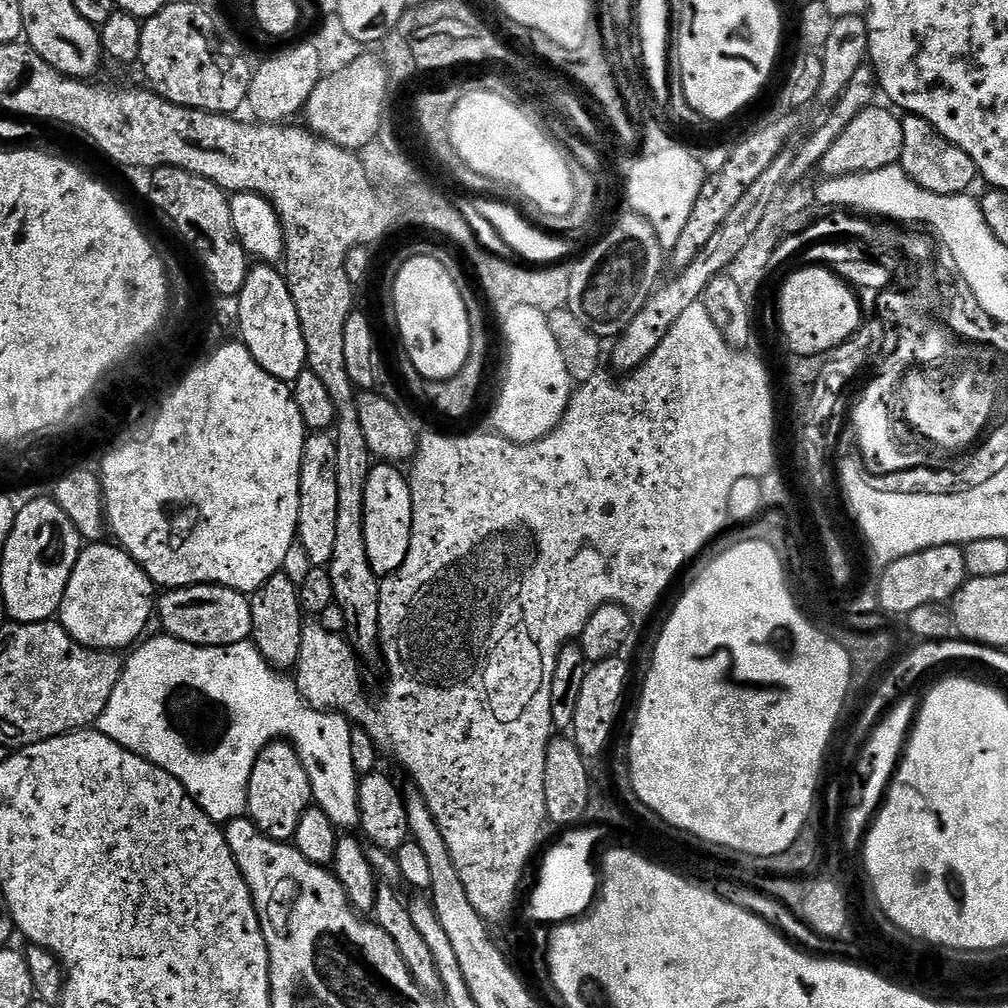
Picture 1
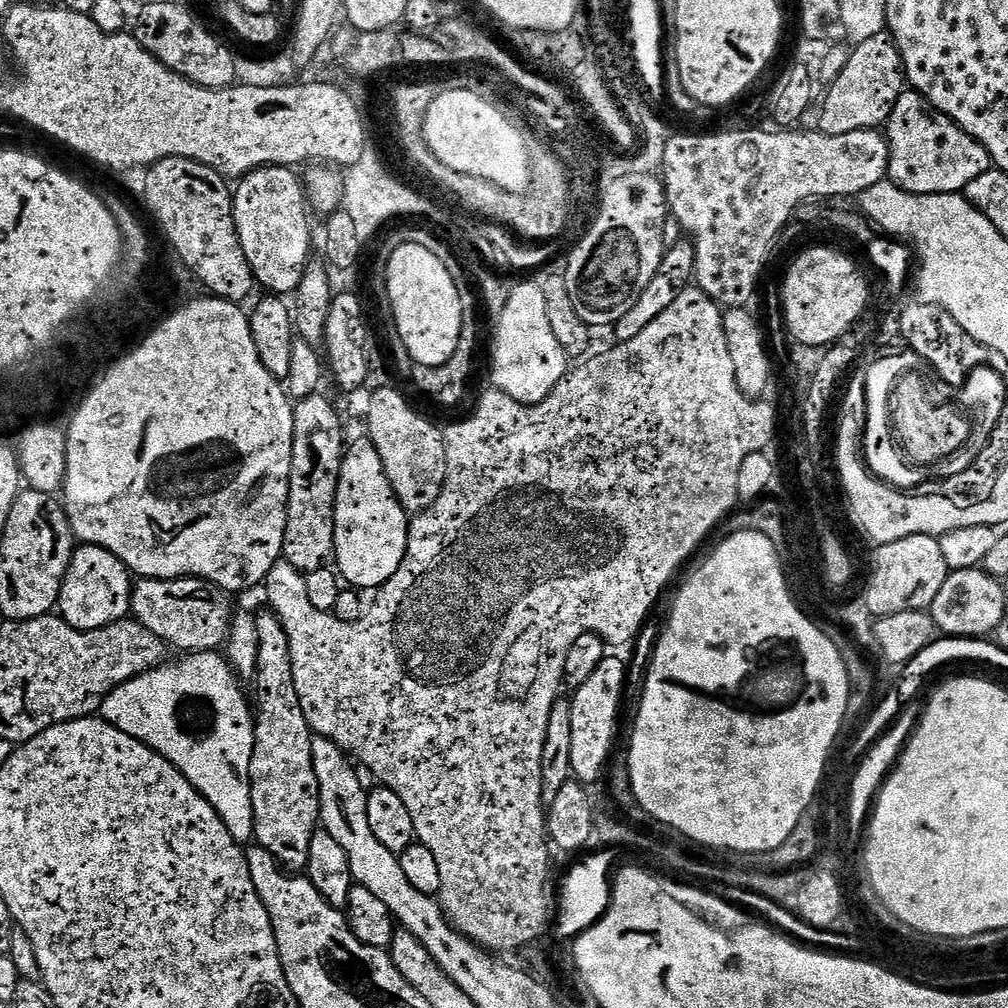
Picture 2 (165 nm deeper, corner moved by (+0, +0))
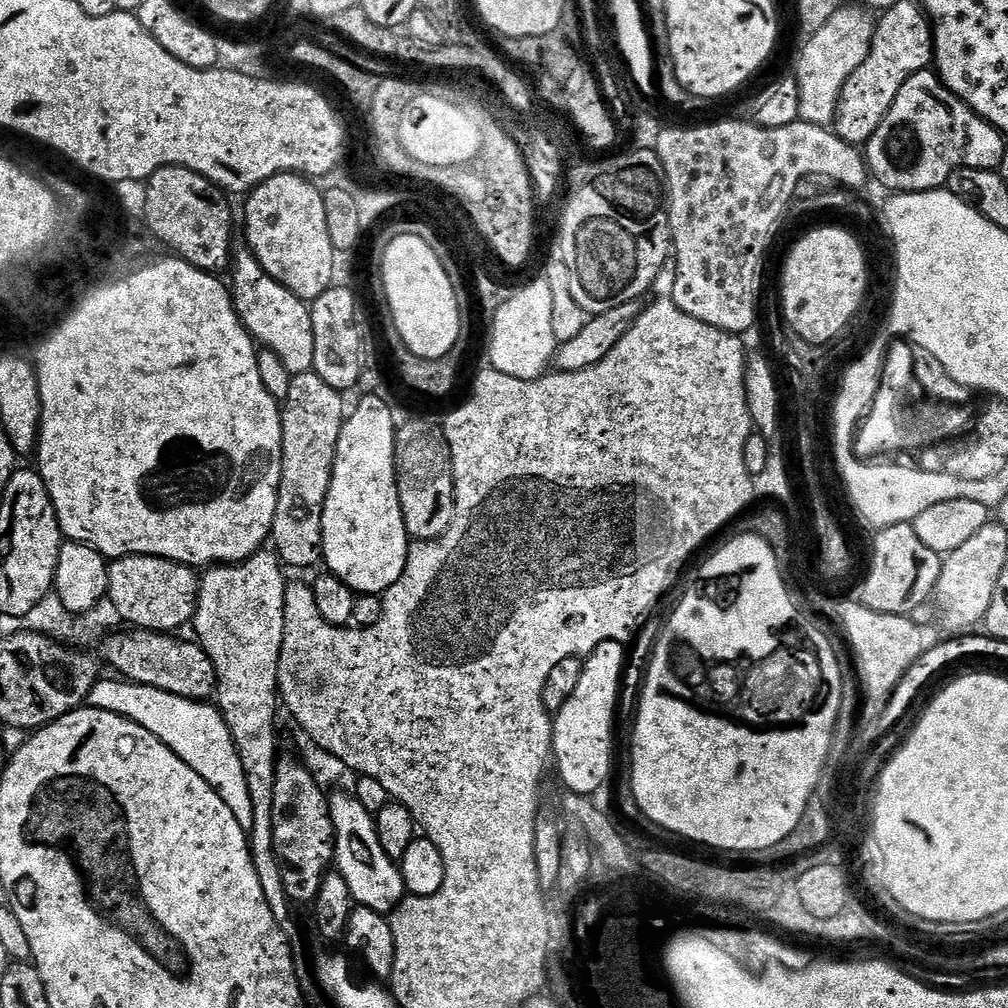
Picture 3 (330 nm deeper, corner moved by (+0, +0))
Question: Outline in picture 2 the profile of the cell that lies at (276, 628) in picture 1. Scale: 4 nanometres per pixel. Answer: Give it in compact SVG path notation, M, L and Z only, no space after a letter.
M271 610L256 616L258 626L258 666L254 719L256 741L250 762L250 798L254 810L254 840L274 857L289 874L300 874L311 858L311 836L320 819L320 783L314 774L312 741L314 733L302 714L298 689L294 687L294 670L290 642L282 622Z

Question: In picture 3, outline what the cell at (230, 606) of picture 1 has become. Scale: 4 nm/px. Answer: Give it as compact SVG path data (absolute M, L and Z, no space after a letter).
M123 556L121 560L112 560L108 565L107 597L118 606L118 611L125 625L146 632L175 633L175 628L183 624L191 625L197 610L197 594L199 592L199 575L195 569L173 560L163 560L157 556Z

